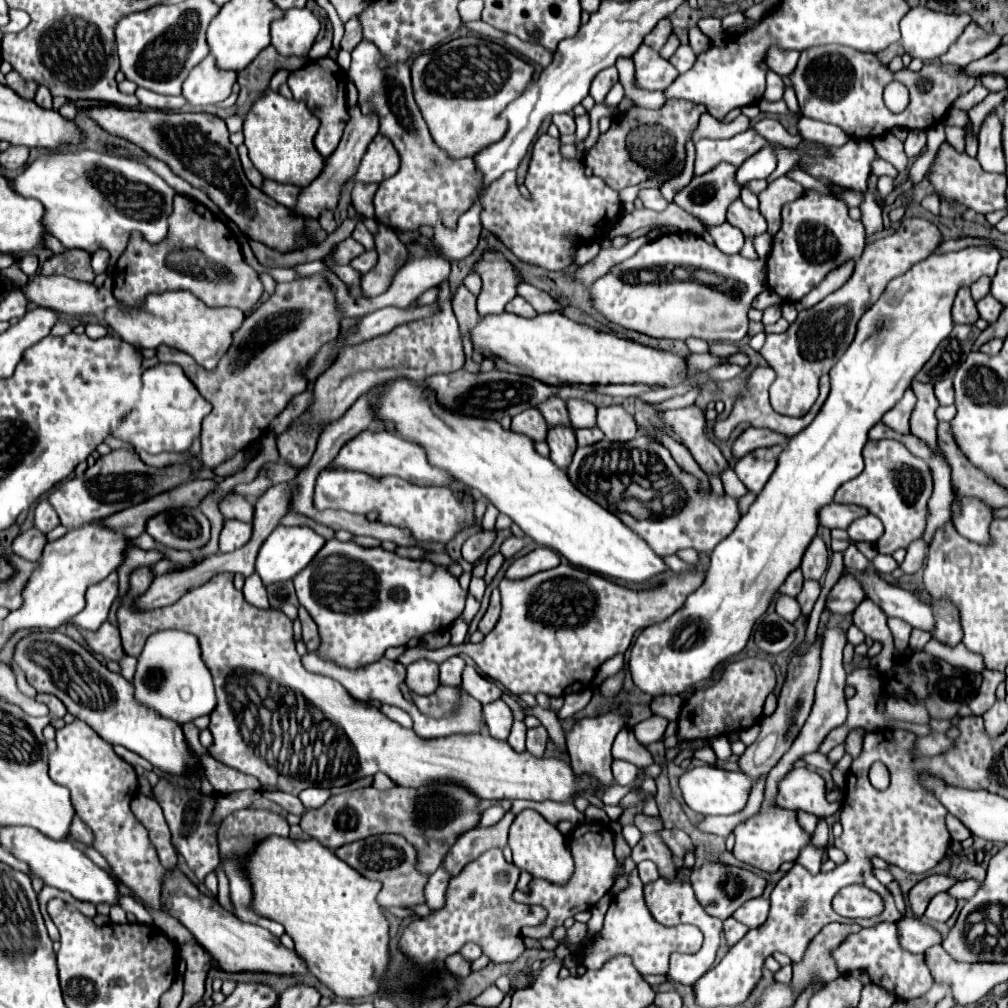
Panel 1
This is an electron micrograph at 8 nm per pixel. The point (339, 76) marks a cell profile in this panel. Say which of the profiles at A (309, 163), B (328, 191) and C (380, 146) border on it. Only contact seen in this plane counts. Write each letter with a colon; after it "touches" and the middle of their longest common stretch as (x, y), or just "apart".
A: touches (319, 125)
B: touches (342, 133)
C: apart

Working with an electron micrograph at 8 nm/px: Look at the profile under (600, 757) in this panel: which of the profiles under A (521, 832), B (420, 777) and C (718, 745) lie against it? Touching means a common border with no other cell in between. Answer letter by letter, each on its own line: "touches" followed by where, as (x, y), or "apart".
A: apart
B: touches (586, 774)
C: apart

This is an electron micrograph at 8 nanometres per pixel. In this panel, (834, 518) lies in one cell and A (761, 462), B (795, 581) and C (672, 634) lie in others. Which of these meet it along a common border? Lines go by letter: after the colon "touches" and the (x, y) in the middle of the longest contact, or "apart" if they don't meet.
A: apart
B: apart
C: touches (819, 508)

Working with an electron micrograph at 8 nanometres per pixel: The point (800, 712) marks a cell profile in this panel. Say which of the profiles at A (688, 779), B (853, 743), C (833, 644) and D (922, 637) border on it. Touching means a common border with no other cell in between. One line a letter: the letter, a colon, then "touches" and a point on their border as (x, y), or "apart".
A: touches (746, 775)
B: apart
C: touches (810, 709)
D: apart

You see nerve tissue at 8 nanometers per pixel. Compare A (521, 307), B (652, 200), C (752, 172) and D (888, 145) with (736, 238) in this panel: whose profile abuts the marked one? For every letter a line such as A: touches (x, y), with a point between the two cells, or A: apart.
A: apart
B: apart
C: apart
D: apart

